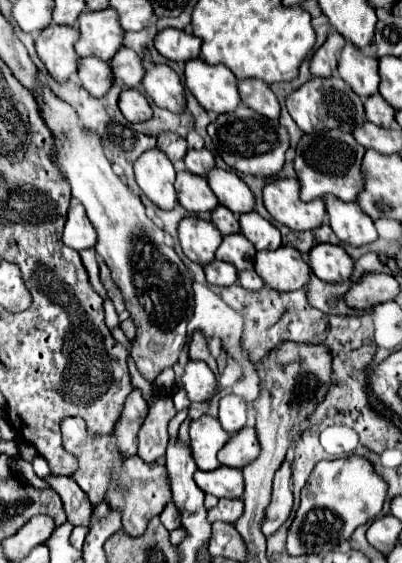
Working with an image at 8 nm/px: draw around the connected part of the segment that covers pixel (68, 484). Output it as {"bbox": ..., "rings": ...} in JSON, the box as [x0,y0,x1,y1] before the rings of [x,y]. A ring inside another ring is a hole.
{"bbox":[43,476,93,528],"rings":[[[47,476],[43,478],[63,500],[65,512],[67,512],[67,522],[71,526],[85,526],[91,528],[91,514],[93,514],[93,506],[87,500],[87,494],[75,484],[73,478],[69,476]]]}

